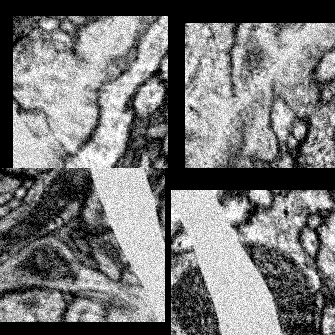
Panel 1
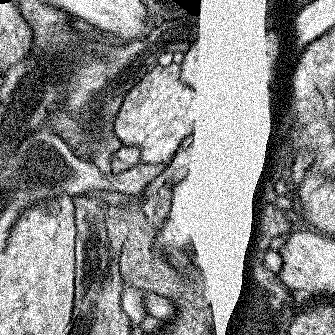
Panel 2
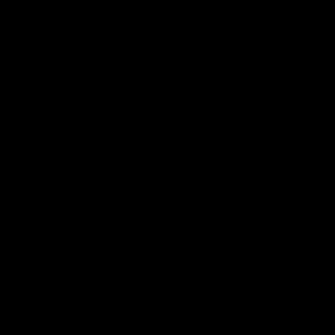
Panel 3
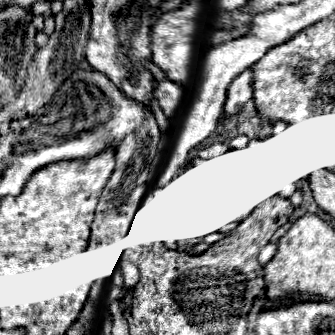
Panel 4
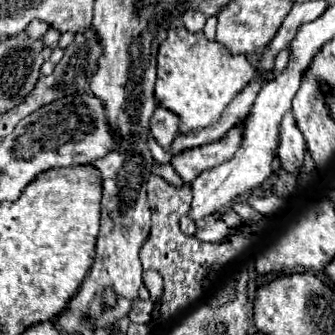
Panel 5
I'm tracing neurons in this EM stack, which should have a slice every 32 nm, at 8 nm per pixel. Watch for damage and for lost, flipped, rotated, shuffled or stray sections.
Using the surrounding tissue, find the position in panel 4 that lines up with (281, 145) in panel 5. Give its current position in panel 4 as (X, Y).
(225, 102)

